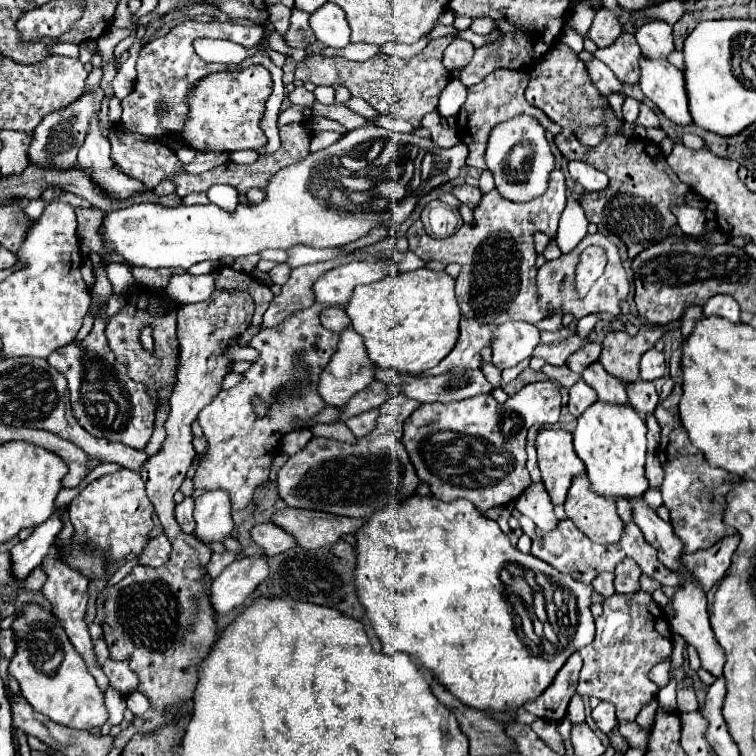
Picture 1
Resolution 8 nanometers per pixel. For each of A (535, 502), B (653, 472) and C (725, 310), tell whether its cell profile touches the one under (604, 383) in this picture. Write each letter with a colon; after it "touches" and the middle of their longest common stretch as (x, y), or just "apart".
A: apart
B: apart
C: apart

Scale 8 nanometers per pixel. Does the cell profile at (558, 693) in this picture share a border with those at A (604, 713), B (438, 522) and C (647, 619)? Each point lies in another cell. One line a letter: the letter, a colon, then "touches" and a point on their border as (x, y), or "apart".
A: apart
B: touches (552, 679)
C: touches (579, 671)

